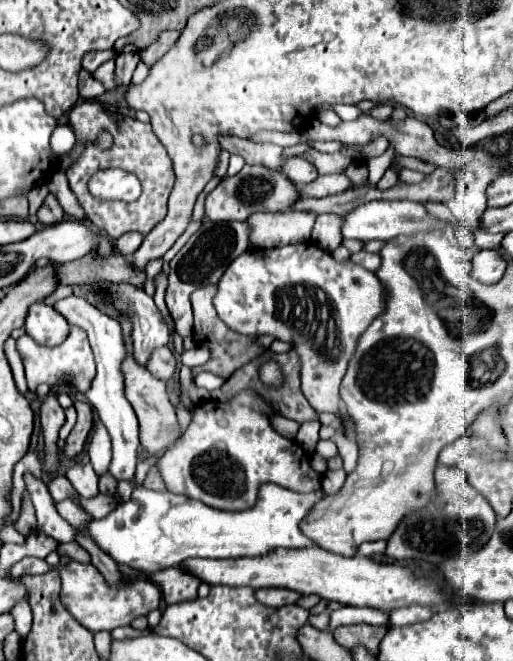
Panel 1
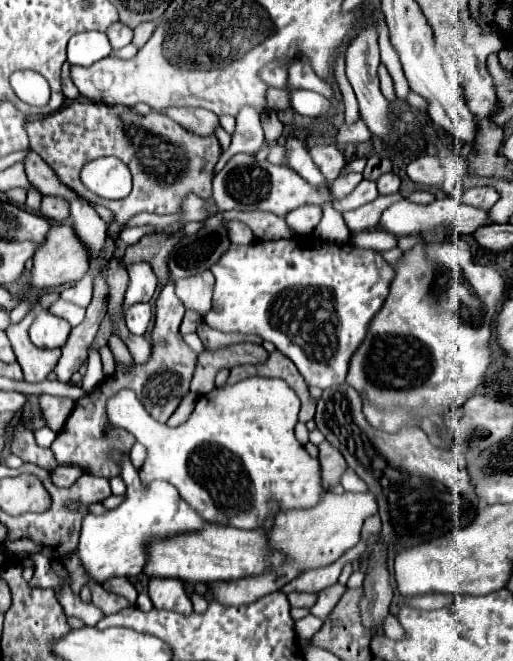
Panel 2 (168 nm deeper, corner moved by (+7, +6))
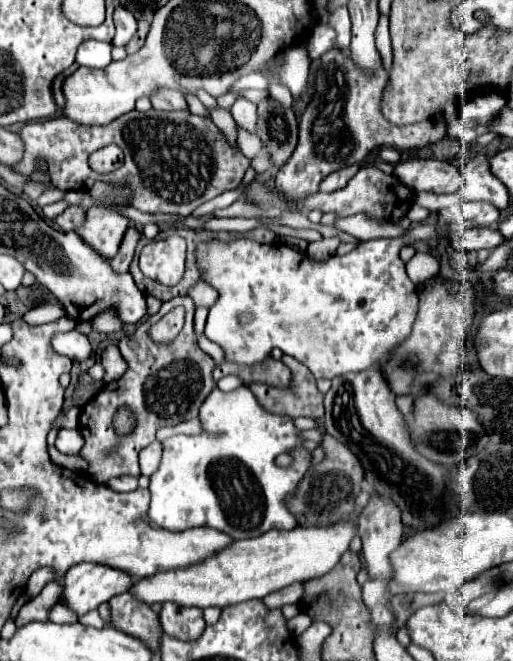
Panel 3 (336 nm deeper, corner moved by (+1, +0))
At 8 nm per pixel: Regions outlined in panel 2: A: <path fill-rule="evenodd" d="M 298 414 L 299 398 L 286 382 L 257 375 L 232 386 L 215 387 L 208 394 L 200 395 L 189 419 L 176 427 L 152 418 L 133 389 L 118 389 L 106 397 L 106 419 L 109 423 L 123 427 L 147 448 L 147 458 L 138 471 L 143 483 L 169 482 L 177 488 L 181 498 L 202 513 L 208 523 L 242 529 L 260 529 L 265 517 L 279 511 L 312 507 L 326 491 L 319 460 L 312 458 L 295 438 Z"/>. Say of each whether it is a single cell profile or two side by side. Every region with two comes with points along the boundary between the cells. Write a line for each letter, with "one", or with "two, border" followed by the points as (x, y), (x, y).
A: one

